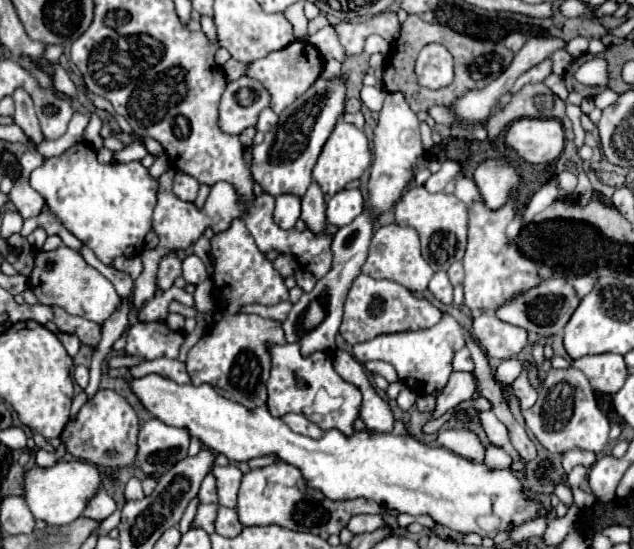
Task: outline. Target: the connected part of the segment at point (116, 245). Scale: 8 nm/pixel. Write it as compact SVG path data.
M76 144L56 158L44 160L44 164L30 174L30 186L46 200L48 210L68 228L84 246L88 246L96 258L112 266L112 260L126 254L140 254L144 250L144 236L152 228L152 210L156 206L158 180L154 180L140 162L130 164L100 164L96 152L86 144Z

